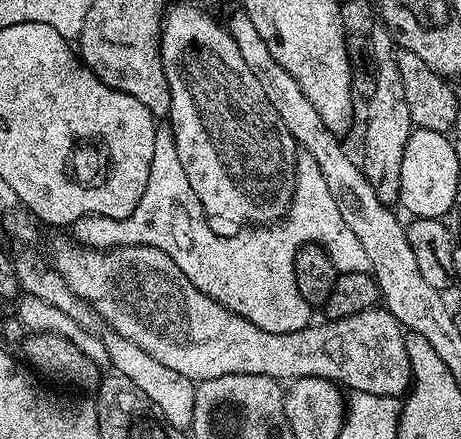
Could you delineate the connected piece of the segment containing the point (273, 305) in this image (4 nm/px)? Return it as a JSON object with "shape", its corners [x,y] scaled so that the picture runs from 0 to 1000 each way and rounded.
{"shape":[[[351,276],[338,287],[338,339],[330,349],[330,394],[321,394],[321,421],[312,431],[312,449],[304,449],[304,467],[275,499],[236,499],[223,490],[184,490],[156,513],[156,535],[180,563],[230,567],[243,563],[284,563],[286,558],[321,558],[364,576],[373,595],[447,672],[462,677],[477,695],[486,695],[503,713],[547,731],[564,749],[581,759],[633,759],[675,743],[677,699],[664,690],[644,658],[642,622],[636,613],[644,572],[664,554],[696,558],[722,595],[731,620],[805,620],[805,595],[798,576],[783,558],[764,522],[746,506],[738,476],[711,433],[711,412],[703,412],[703,394],[694,394],[694,376],[685,376],[677,353],[649,342],[642,367],[642,421],[638,424],[638,460],[610,513],[542,513],[516,522],[510,535],[471,535],[453,517],[449,492],[438,478],[438,460],[425,449],[416,421],[408,412],[408,394],[390,371],[390,349],[382,349],[377,294],[367,278]]]}

